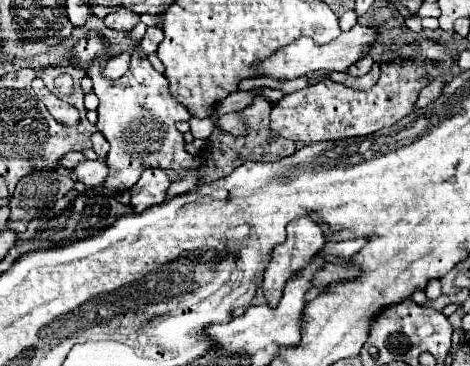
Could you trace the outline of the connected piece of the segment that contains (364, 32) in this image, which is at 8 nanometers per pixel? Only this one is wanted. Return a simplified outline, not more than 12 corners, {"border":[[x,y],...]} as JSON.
{"border":[[357,23],[327,45],[301,37],[257,61],[257,77],[347,71],[379,31]]}

